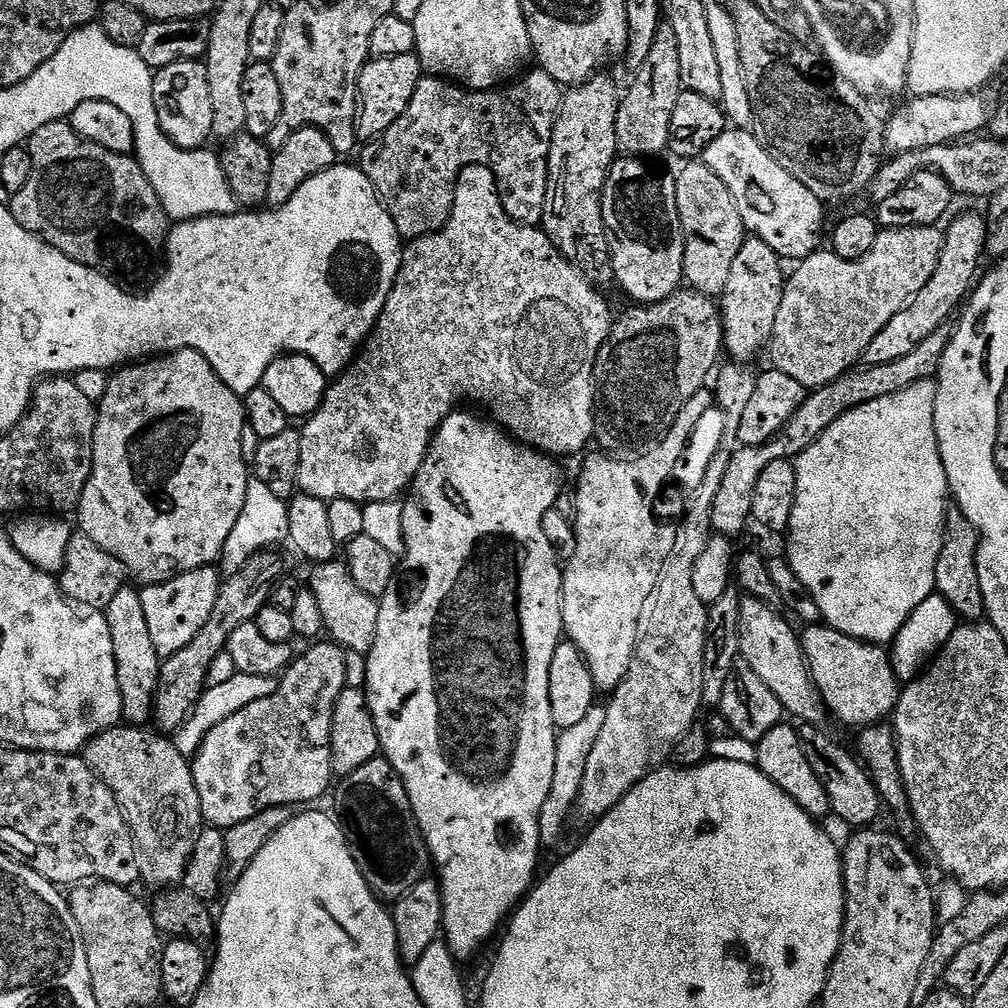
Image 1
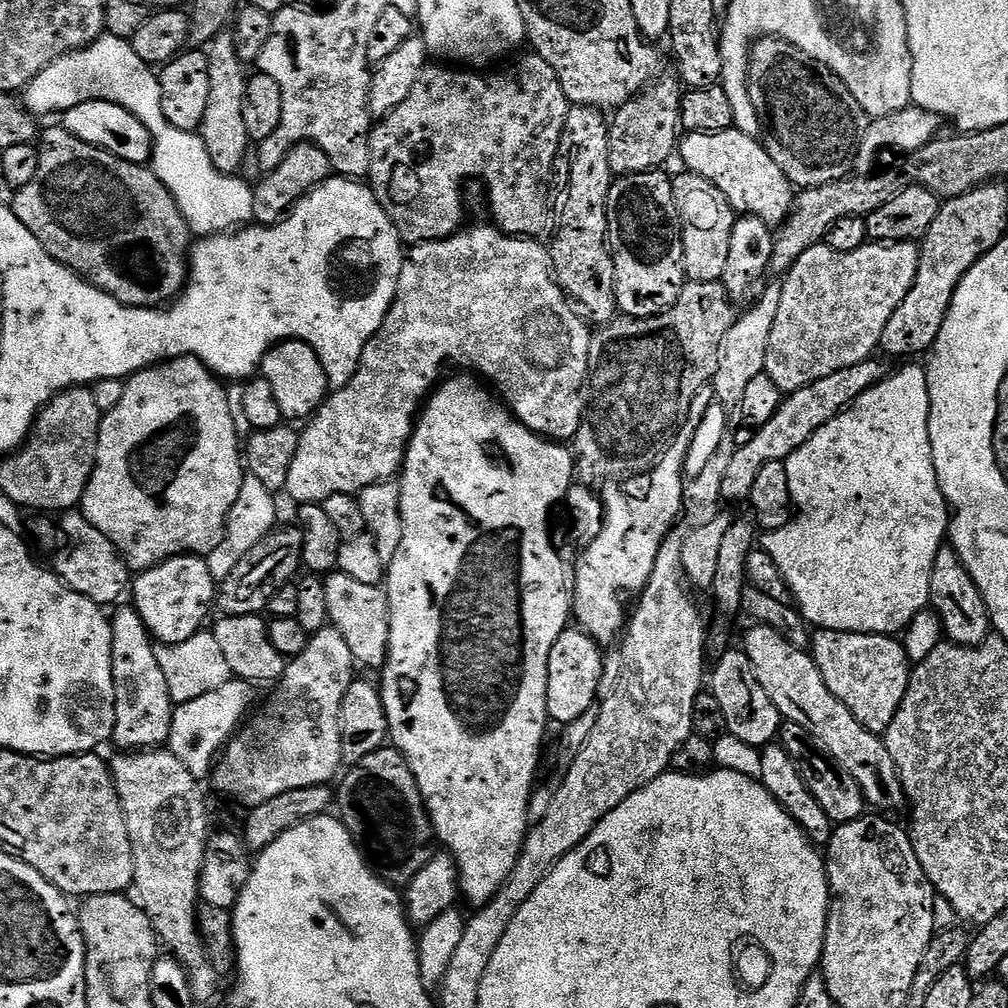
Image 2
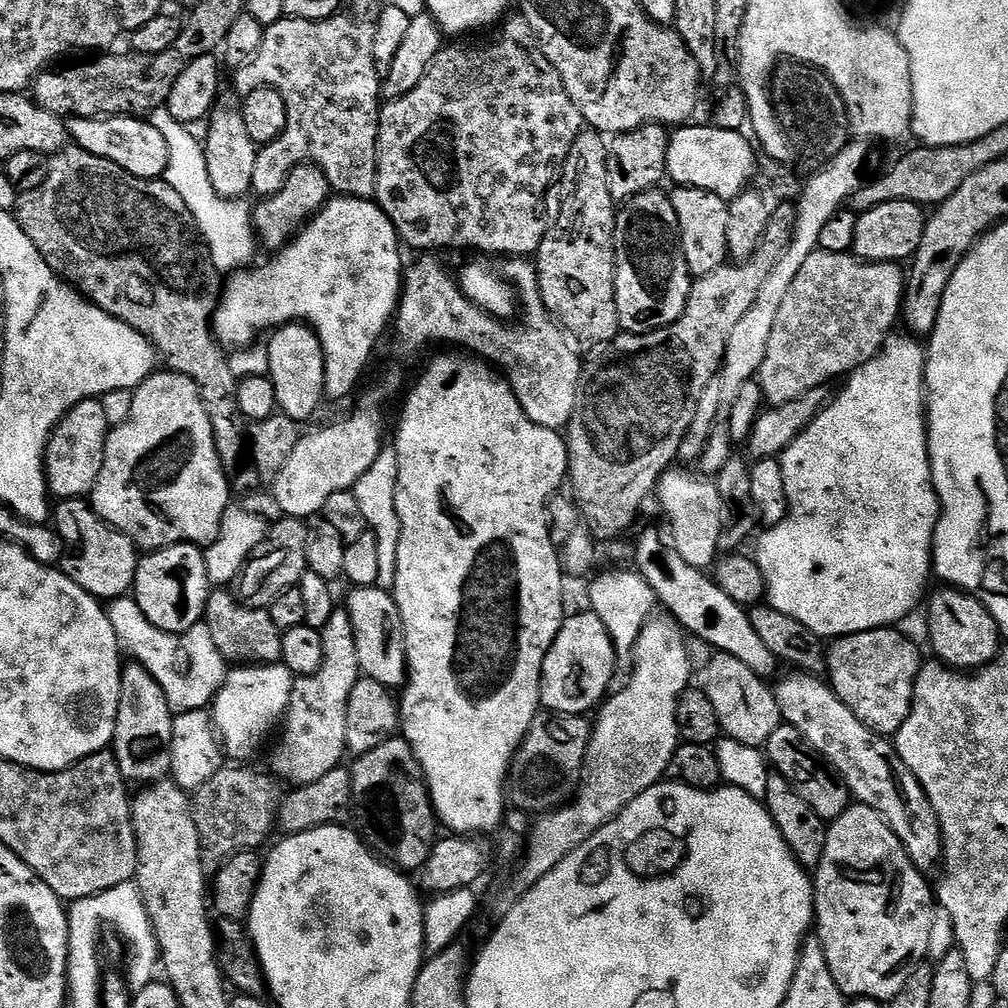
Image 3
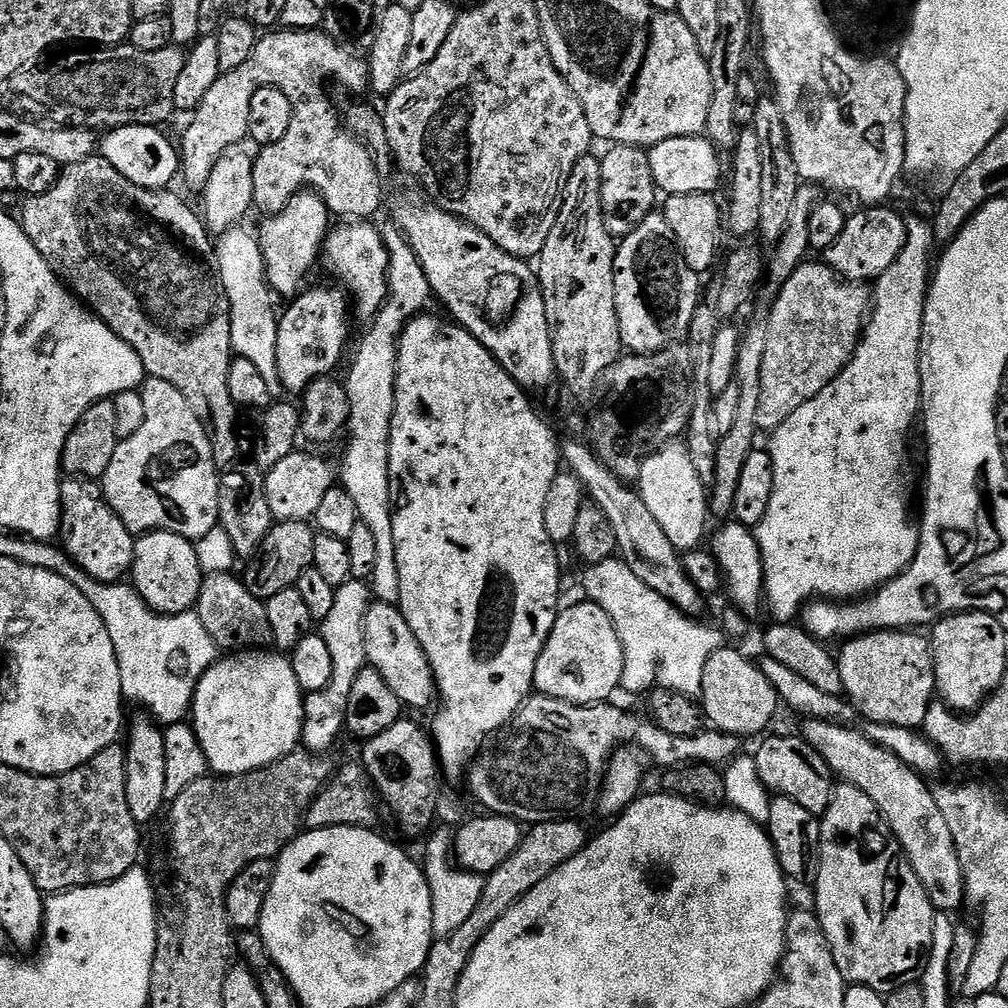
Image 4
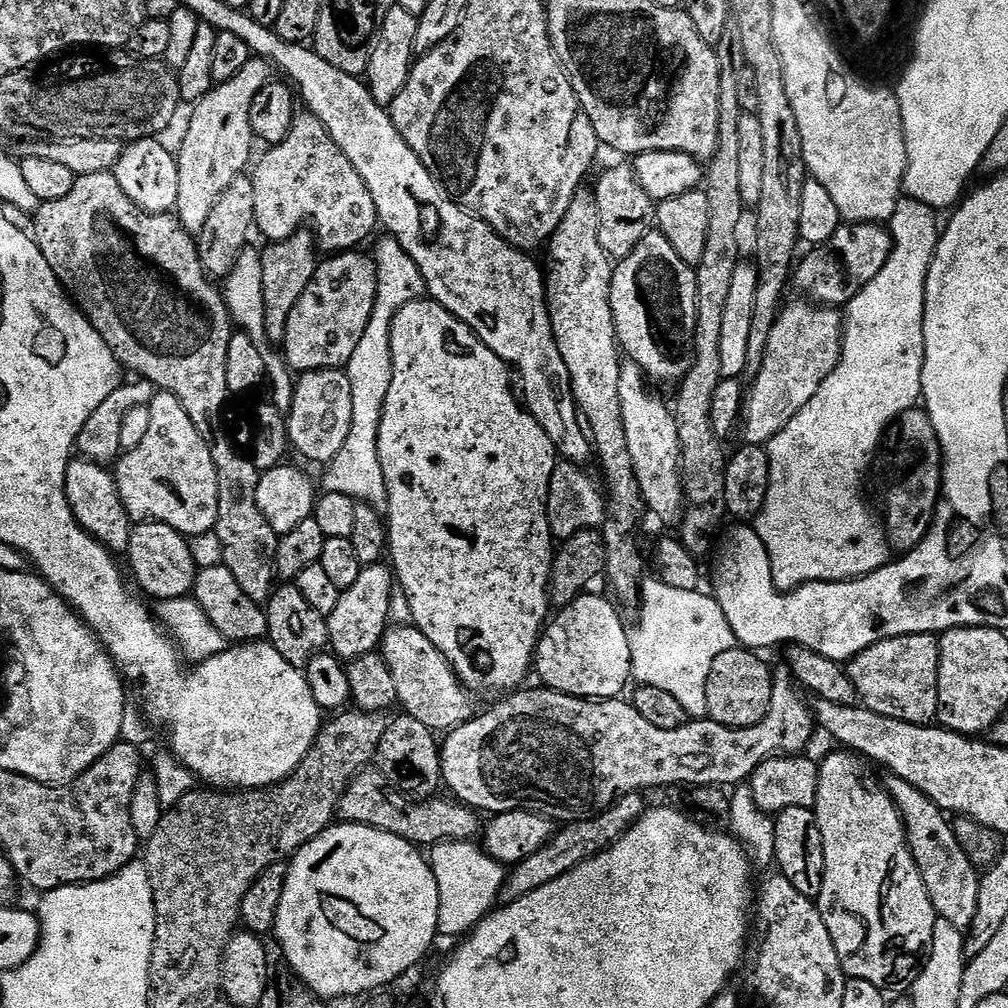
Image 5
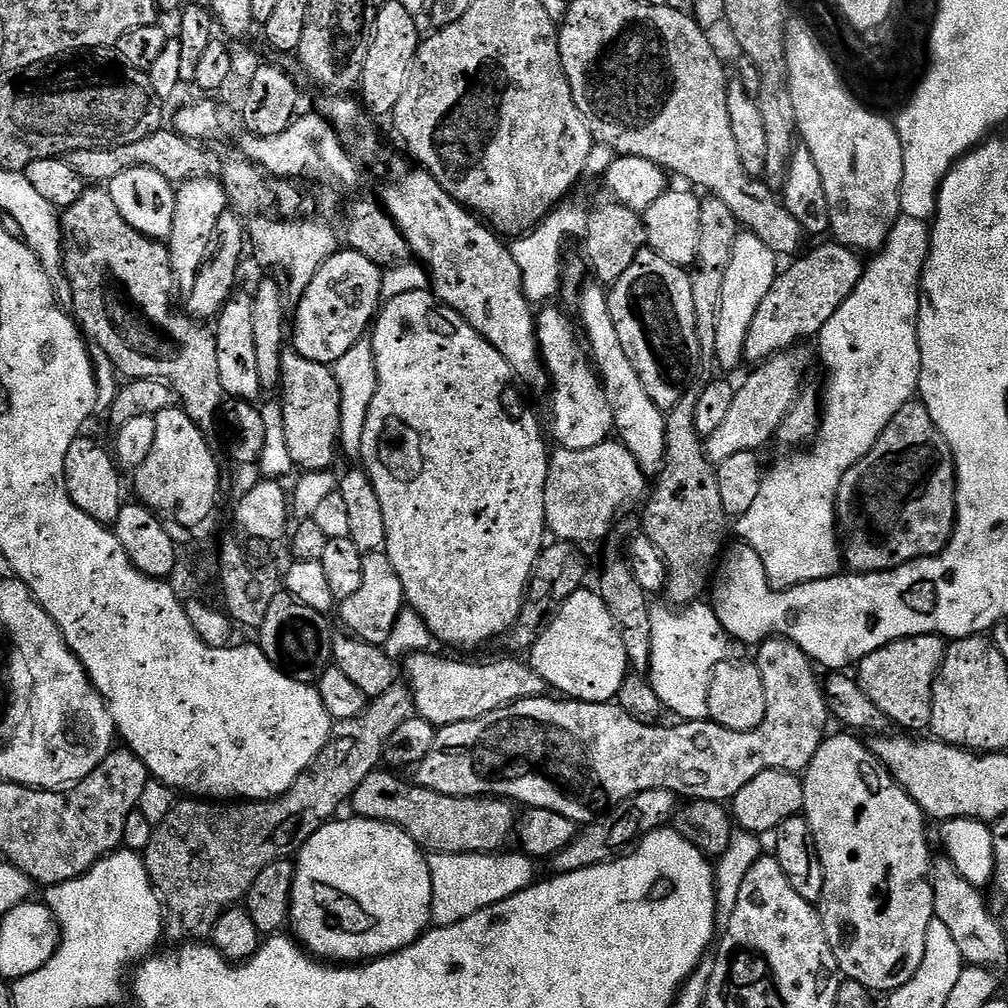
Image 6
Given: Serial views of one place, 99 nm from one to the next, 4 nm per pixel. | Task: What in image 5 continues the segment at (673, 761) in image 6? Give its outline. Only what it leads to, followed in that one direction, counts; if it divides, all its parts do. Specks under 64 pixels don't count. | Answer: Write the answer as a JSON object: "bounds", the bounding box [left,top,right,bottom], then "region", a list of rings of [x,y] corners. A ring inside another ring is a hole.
{"bounds":[440,666,818,822],"region":[[[787,666],[775,669],[766,718],[749,728],[728,728],[707,718],[692,718],[678,730],[658,730],[658,726],[646,722],[627,699],[586,700],[583,696],[567,696],[547,686],[539,687],[525,687],[505,695],[501,704],[494,705],[481,716],[480,713],[473,715],[443,737],[440,778],[443,787],[449,788],[459,803],[484,814],[526,810],[538,812],[553,822],[588,820],[612,807],[621,796],[644,788],[743,785],[754,770],[772,756],[801,755],[812,740],[812,731],[818,728],[809,701],[804,701],[805,693]]]}

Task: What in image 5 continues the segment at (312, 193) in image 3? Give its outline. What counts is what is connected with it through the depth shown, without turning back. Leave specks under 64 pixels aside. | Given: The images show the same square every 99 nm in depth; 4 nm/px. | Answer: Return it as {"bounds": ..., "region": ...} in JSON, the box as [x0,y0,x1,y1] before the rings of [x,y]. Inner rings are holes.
{"bounds":[260,230,318,345],"region":[[[301,230],[285,240],[277,240],[267,245],[268,249],[260,252],[262,262],[262,298],[264,299],[264,321],[266,337],[273,340],[273,345],[283,345],[286,334],[286,322],[290,322],[290,313],[298,306],[302,290],[310,286],[318,263],[318,245],[311,231]]]}

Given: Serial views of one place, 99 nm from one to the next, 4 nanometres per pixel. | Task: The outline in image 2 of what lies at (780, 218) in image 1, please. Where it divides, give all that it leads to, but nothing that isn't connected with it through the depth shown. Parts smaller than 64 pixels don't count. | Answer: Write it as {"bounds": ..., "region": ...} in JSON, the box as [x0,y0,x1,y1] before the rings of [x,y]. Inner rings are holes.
{"bounds":[678,127,794,226],"region":[[[730,127],[724,132],[689,132],[679,141],[678,160],[687,171],[706,178],[730,202],[732,211],[762,218],[769,226],[779,226],[787,220],[794,207],[794,186],[778,170],[774,158],[757,137],[747,136]]]}

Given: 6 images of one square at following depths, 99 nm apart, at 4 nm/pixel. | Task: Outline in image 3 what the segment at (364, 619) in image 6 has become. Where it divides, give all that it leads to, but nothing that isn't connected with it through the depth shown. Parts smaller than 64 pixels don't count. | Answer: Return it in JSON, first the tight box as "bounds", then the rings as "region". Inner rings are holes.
{"bounds":[272,610,362,786],"region":[[[338,610],[326,622],[326,626],[320,629],[322,638],[322,666],[316,674],[299,677],[292,686],[292,700],[288,704],[288,711],[284,714],[282,727],[279,729],[280,741],[272,752],[272,768],[281,781],[289,785],[299,786],[318,782],[322,774],[330,774],[330,770],[341,767],[343,756],[346,756],[346,706],[350,698],[350,690],[362,679],[362,673],[358,666],[358,650],[354,646],[354,630],[350,626],[350,618],[347,611]]]}

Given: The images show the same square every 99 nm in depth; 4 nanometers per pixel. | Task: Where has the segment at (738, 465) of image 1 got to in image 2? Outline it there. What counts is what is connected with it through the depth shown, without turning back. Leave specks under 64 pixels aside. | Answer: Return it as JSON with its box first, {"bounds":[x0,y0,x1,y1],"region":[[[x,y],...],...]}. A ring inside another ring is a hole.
{"bounds":[721,358,886,504],"region":[[[869,358],[858,362],[858,366],[846,366],[846,370],[838,370],[826,378],[818,378],[818,382],[802,386],[802,390],[787,393],[781,399],[780,408],[774,414],[774,418],[770,418],[766,426],[755,429],[751,433],[752,437],[737,447],[722,481],[721,501],[729,500],[732,504],[738,503],[739,500],[751,501],[754,482],[758,478],[758,473],[767,464],[785,461],[790,454],[806,446],[806,442],[810,442],[810,438],[814,438],[814,434],[818,434],[818,430],[822,430],[826,422],[838,418],[858,397],[866,394],[866,390],[882,382],[885,375],[886,369],[876,361],[876,358]]]}

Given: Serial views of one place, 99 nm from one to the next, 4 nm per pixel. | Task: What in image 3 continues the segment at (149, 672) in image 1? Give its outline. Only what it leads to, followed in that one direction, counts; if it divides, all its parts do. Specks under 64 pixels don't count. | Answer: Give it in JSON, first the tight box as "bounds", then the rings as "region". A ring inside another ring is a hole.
{"bounds":[110,662,174,786],"region":[[[128,662],[123,665],[120,674],[120,701],[118,702],[118,718],[114,738],[110,745],[111,751],[116,753],[116,761],[122,770],[125,780],[132,786],[147,786],[157,784],[160,780],[169,779],[172,771],[172,735],[174,713],[162,687],[154,680],[141,664]]]}

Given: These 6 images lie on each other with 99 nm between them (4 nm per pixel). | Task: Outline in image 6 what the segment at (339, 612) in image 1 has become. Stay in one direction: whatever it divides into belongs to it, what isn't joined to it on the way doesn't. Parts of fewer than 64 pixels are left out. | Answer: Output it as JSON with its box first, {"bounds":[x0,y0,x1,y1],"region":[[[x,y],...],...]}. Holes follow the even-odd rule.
{"bounds":[406,651,546,726],"region":[[[431,651],[426,652],[413,652],[411,656],[407,657],[406,665],[408,664],[408,677],[406,677],[407,683],[412,689],[412,697],[416,702],[415,715],[421,720],[430,722],[433,726],[443,726],[446,724],[453,724],[454,722],[466,722],[467,720],[473,720],[474,718],[482,718],[486,714],[490,714],[494,710],[499,708],[505,708],[508,704],[511,704],[513,700],[524,700],[527,696],[543,696],[546,692],[546,685],[543,678],[532,669],[531,663],[522,661],[520,658],[512,658],[516,660],[496,660],[493,664],[463,664],[460,660],[443,660],[440,656],[432,656]]]}

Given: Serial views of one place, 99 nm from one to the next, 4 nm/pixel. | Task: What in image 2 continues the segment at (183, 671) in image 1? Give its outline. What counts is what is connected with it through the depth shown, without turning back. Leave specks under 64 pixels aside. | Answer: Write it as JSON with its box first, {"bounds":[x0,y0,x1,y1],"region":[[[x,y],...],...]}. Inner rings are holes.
{"bounds":[218,527,304,616],"region":[[[277,527],[271,531],[264,540],[256,546],[244,558],[238,562],[238,566],[230,571],[230,576],[219,585],[218,608],[226,616],[259,616],[265,611],[278,590],[282,590],[288,584],[297,579],[296,571],[301,571],[304,558],[304,536],[299,527]]]}

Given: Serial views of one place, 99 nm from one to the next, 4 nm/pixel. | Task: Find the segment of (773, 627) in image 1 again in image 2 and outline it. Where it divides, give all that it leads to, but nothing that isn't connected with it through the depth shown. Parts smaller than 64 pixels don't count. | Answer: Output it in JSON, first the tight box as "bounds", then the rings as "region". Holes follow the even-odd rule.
{"bounds":[742,623,906,809],"region":[[[753,623],[752,629],[744,636],[742,651],[750,658],[750,666],[754,670],[754,678],[758,678],[758,686],[766,690],[770,702],[780,712],[787,723],[803,726],[810,730],[823,751],[836,759],[842,770],[847,770],[850,778],[858,782],[864,791],[864,799],[873,809],[905,807],[906,797],[904,783],[900,781],[897,767],[894,766],[890,752],[886,750],[883,739],[866,730],[862,722],[854,718],[854,714],[826,686],[826,678],[822,678],[822,670],[814,662],[811,651],[794,646],[790,641],[766,624]]]}

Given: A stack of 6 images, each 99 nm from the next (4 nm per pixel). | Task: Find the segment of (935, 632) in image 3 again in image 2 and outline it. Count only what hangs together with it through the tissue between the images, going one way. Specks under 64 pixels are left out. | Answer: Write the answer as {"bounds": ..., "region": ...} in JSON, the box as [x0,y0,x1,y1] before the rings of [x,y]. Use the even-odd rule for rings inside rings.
{"bounds":[930,546,993,646],"region":[[[950,546],[938,550],[938,558],[934,558],[934,570],[930,574],[931,611],[940,619],[944,635],[951,643],[962,646],[978,646],[993,631],[992,617],[988,615],[988,607],[966,566],[958,558],[958,554]]]}

